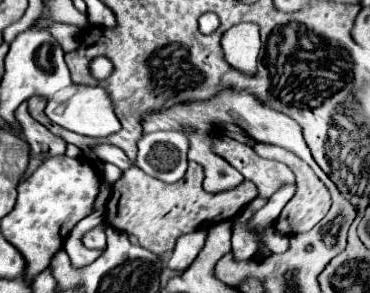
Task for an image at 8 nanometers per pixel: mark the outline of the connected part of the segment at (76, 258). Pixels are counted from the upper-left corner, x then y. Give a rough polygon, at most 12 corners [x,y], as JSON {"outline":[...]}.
{"outline":[[104,209],[79,221],[64,242],[75,268],[92,263],[102,251],[81,242],[90,226],[102,223]]}

